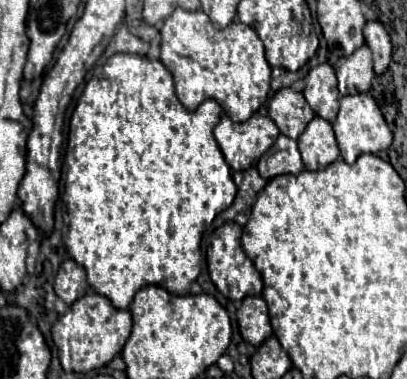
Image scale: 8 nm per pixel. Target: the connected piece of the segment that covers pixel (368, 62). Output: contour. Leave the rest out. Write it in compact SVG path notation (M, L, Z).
M360 46L354 50L346 62L336 70L338 76L338 90L342 96L368 92L374 80L372 70L372 52L368 46Z

